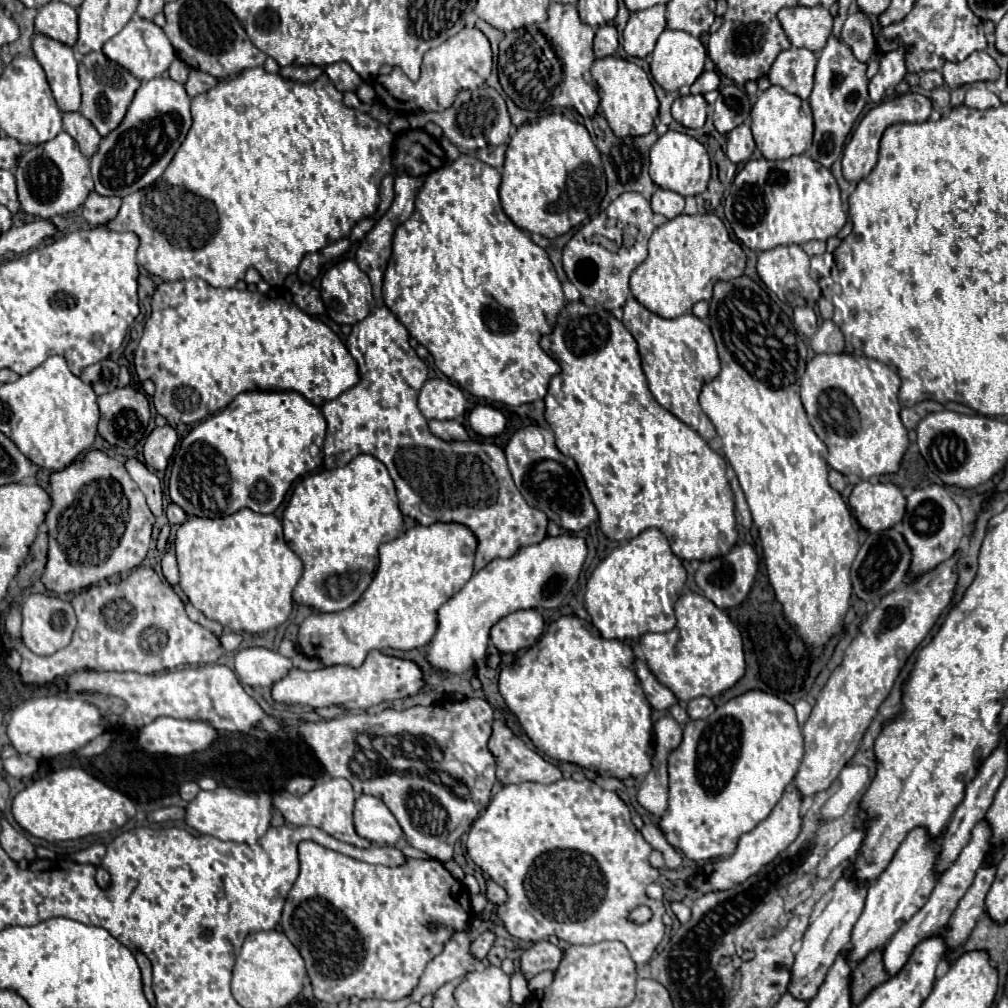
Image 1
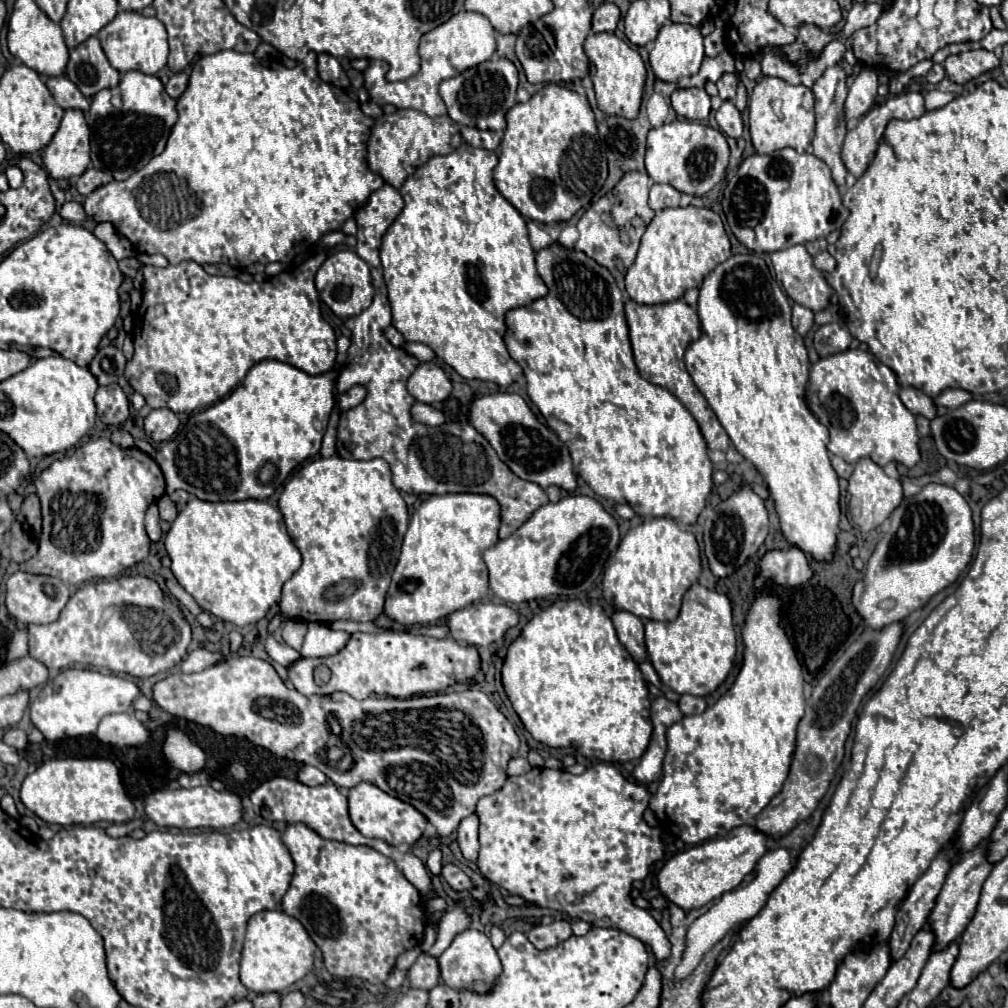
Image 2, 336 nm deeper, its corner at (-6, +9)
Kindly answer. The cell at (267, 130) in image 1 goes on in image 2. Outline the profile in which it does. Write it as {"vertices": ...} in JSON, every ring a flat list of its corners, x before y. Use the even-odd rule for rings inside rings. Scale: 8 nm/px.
{"vertices":[[219,51,215,55,201,57,191,71,189,85,185,93,177,99,177,111,179,119,171,129,169,141,165,151,159,157,153,157,145,169,133,173,133,177,125,181,111,181,109,185,103,185,101,189,95,189,85,201,83,209,89,219,95,219,97,223,111,223,117,233,127,237,137,253,161,253,167,257,171,265,177,265,185,259,197,261,199,265,207,263,227,263,231,267,247,267,251,263,291,263,297,255,305,253,311,243,317,243,323,235,331,231,339,231,343,223,353,217,353,213,369,199,373,191,379,191,385,181,373,173,367,165,367,141,371,135,371,127,375,121,361,111,361,105,353,101,343,89,325,83,317,75,317,53,309,53,297,67,287,69,285,65,277,63,275,67,265,67,261,61,251,53,239,53,239,51]]}

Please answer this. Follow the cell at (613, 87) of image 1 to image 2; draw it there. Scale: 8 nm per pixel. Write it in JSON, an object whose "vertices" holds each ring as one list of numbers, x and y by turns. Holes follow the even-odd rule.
{"vertices":[[591,33,585,41,585,53,591,61,591,79,595,85,599,109,607,115,629,117,629,119,637,117,647,79,647,69,637,49,627,45,615,33]]}

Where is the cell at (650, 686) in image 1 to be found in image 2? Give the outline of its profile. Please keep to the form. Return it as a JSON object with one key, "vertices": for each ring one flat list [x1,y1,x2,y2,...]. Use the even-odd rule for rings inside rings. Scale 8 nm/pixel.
{"vertices":[[619,611,613,615,613,625,617,629,619,641,625,645,625,649,631,653,631,657,637,663,647,661,647,649,645,649,645,635,643,635,643,621,635,617,633,613]]}

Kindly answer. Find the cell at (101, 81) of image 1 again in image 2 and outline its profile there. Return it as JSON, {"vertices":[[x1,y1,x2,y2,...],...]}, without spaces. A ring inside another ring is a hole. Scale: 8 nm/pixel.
{"vertices":[[89,37,89,41,71,49,67,77,87,99,97,95,101,89,117,87,121,81,121,73,109,63,97,37]]}

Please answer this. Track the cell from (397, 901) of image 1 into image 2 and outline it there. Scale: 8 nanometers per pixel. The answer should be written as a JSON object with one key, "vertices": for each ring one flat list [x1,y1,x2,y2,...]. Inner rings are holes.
{"vertices":[[305,823,289,825,283,831,283,843,295,861,293,881,281,903,283,911,307,929,313,943,321,949,325,967,331,975,341,979,357,977,373,985,381,985,387,979,387,973,395,967,399,953,419,945,425,933,427,917,417,889,403,877,395,863,379,851,365,845,355,847,339,841,327,841]]}

